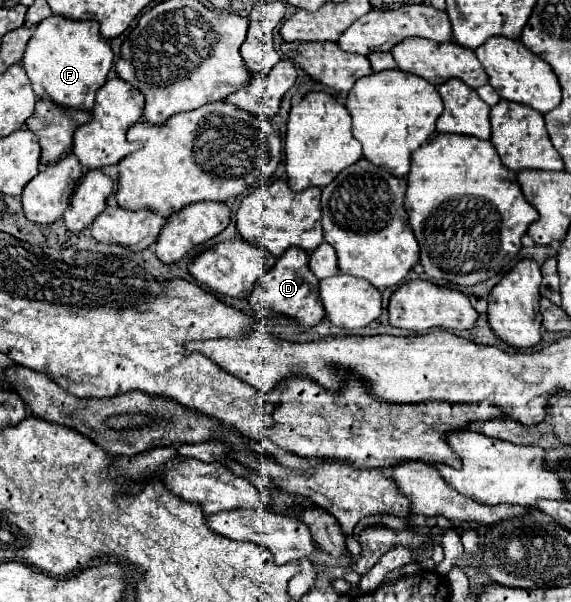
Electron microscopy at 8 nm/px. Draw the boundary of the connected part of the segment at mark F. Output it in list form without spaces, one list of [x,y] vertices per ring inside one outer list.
[[[51,16],[35,28],[21,64],[37,98],[51,100],[63,108],[89,112],[95,104],[95,92],[105,84],[113,66],[113,52],[107,40],[99,34],[99,24],[95,20],[69,20],[63,16]]]

